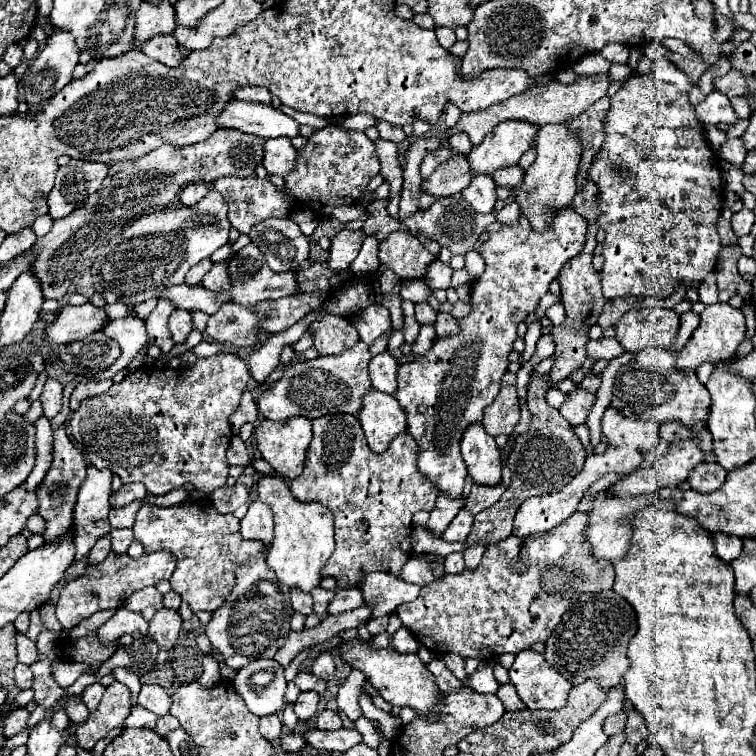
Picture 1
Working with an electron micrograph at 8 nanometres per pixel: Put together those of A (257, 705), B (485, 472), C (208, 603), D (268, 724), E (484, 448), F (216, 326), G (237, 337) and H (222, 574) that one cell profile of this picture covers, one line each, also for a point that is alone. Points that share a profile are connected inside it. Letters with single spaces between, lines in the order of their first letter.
A
B E
C H
D
F G

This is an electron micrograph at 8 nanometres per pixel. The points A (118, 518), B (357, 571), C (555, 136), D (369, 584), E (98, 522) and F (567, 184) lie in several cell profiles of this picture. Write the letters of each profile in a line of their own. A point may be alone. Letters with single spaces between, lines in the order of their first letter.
A
B
C F
D
E

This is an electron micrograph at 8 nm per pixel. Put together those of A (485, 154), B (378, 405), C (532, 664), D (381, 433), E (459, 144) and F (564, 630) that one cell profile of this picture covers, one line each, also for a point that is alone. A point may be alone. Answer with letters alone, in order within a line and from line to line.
A
B D
C
E
F

